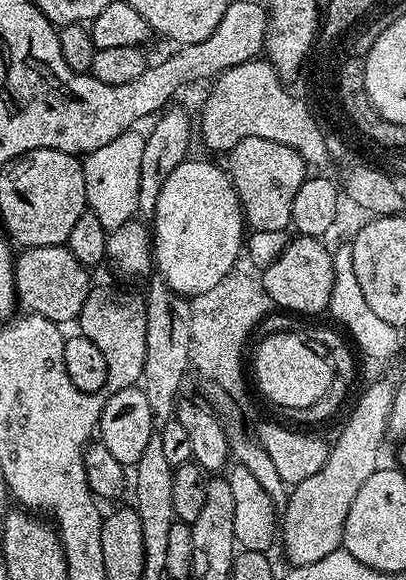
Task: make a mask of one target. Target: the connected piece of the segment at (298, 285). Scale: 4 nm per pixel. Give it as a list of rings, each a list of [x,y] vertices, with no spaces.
[[[294,236],[287,241],[286,251],[262,271],[263,286],[271,303],[291,315],[318,314],[327,309],[334,283],[334,255],[322,238]]]

